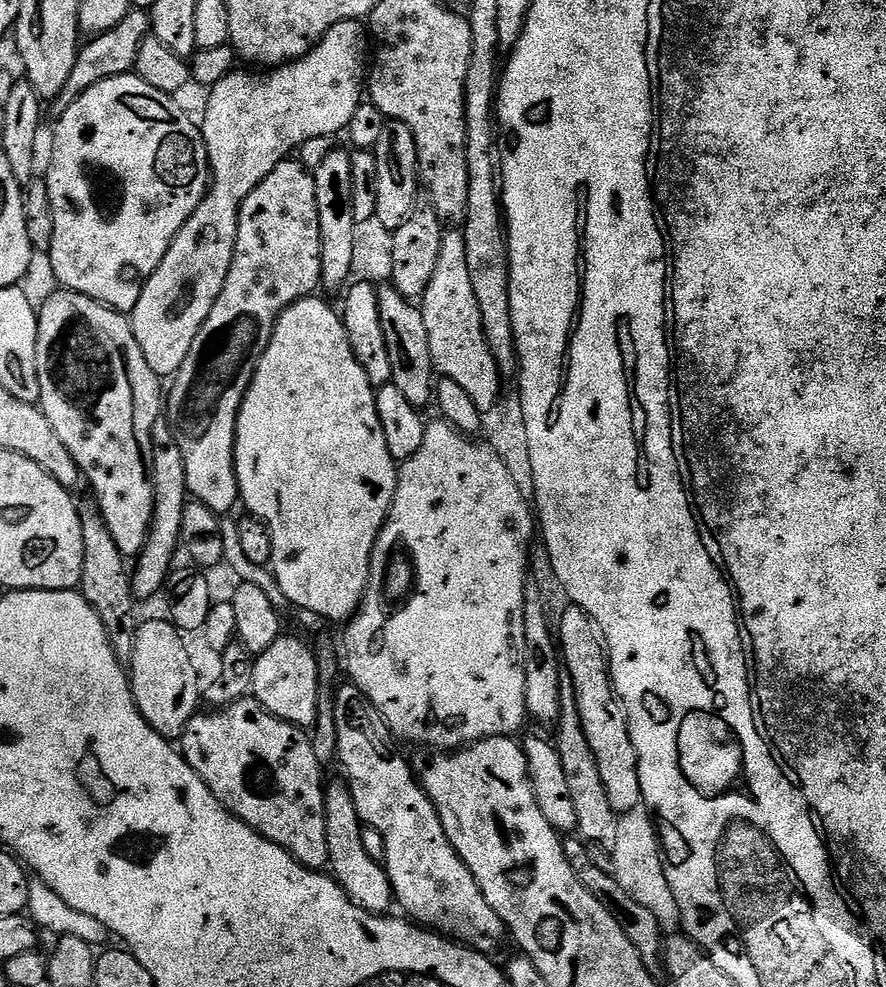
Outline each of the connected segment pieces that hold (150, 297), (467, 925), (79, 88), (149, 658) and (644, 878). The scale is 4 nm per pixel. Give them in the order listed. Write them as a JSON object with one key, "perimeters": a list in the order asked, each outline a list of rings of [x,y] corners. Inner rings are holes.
{"perimeters":[[[[343,20],[332,27],[302,59],[271,70],[234,70],[207,93],[202,135],[210,169],[208,195],[176,235],[166,258],[162,258],[156,273],[144,284],[130,314],[134,338],[138,338],[142,355],[156,376],[175,377],[182,362],[186,362],[186,354],[190,354],[190,346],[194,346],[194,338],[198,338],[198,330],[202,330],[202,322],[206,322],[214,302],[218,302],[218,294],[222,294],[222,286],[226,282],[226,274],[230,274],[230,262],[234,258],[240,206],[244,199],[264,181],[270,170],[289,159],[299,144],[308,144],[311,140],[320,140],[335,132],[343,133],[347,129],[350,118],[354,118],[354,110],[362,103],[362,77],[369,64],[369,29],[359,20]]],[[[343,684],[335,689],[332,698],[334,726],[338,726],[338,764],[348,775],[346,783],[361,821],[378,830],[386,842],[382,863],[388,869],[395,903],[399,907],[401,904],[417,925],[478,952],[492,954],[504,936],[506,940],[502,918],[486,902],[474,874],[470,874],[466,862],[450,846],[438,810],[424,793],[417,773],[412,773],[411,766],[396,749],[397,741],[376,707],[368,703],[358,685]]],[[[129,10],[126,18],[118,22],[118,26],[93,35],[89,39],[92,41],[89,44],[87,41],[76,53],[74,70],[70,70],[70,79],[67,80],[66,86],[62,86],[55,100],[51,101],[50,108],[52,108],[53,117],[59,118],[79,96],[86,94],[86,90],[90,90],[90,86],[115,76],[129,75],[135,69],[138,50],[148,35],[150,35],[150,16],[144,10]]],[[[167,618],[148,620],[145,624],[143,621],[136,630],[130,665],[130,687],[142,718],[169,742],[179,741],[180,733],[202,704],[202,680],[200,684],[183,639],[180,629]]],[[[639,807],[623,813],[623,822],[618,826],[618,834],[614,838],[612,877],[622,886],[622,890],[626,890],[642,906],[646,906],[646,910],[650,910],[654,918],[661,922],[675,921],[678,913],[674,894],[670,890],[670,884],[666,882],[662,845],[658,839],[657,829],[643,828],[642,825],[636,824],[643,818],[644,812],[645,809]]]]}

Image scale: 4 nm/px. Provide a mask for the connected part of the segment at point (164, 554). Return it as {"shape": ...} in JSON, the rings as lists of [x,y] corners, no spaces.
{"shape":[[[161,418],[156,421],[152,431],[152,449],[154,450],[154,462],[152,463],[154,514],[144,548],[139,556],[135,557],[134,567],[130,572],[132,594],[140,602],[158,595],[159,592],[161,595],[162,589],[167,585],[169,575],[174,568],[172,559],[176,556],[176,548],[178,552],[181,547],[182,514],[190,499],[186,482],[186,462],[182,462],[182,450],[178,450],[176,439],[172,437],[172,428],[167,419]]]}

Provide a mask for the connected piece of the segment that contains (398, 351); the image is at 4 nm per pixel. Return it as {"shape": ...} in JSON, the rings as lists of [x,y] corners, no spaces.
{"shape":[[[381,283],[376,293],[378,314],[382,317],[382,331],[386,334],[386,350],[390,350],[391,384],[402,390],[406,402],[424,406],[434,396],[434,369],[430,358],[430,338],[426,338],[426,322],[422,322],[419,307],[398,294],[398,290],[391,283]]]}

